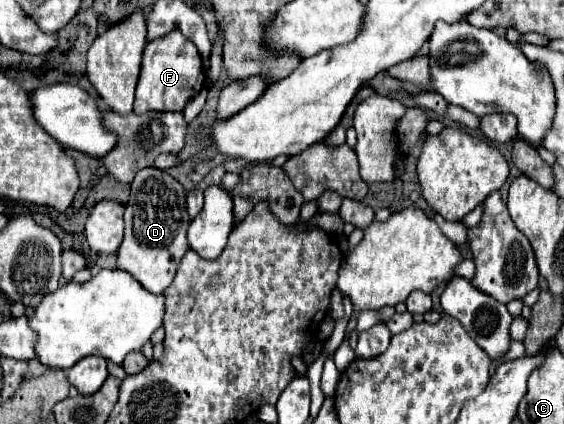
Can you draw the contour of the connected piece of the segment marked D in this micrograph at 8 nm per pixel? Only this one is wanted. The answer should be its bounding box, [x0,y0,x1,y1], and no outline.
[116,167,190,293]

